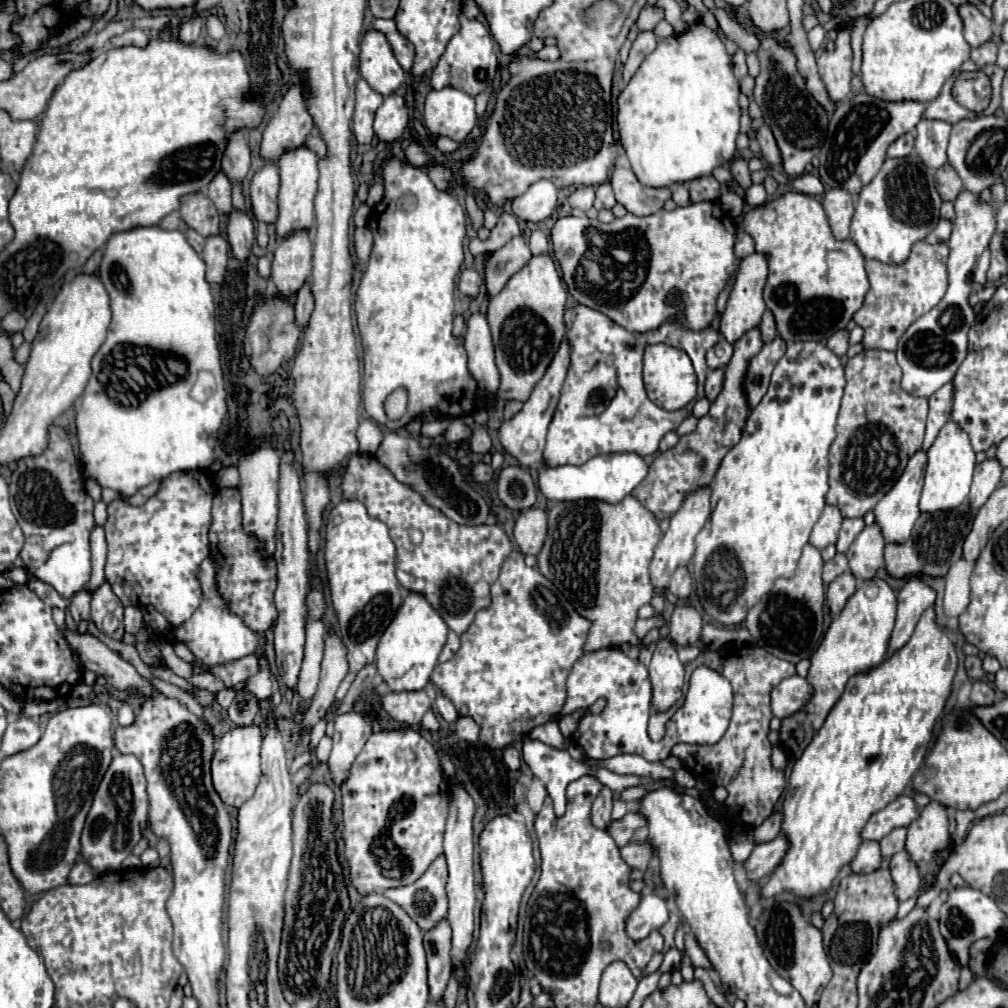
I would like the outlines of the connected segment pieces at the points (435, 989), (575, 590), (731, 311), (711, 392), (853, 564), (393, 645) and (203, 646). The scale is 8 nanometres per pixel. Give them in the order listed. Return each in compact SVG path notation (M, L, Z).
M440 919L430 931L424 931L424 949L428 955L430 997L444 995L452 973L452 929L448 919Z
M628 495L624 501L612 505L598 499L562 501L548 511L548 537L538 555L538 569L548 577L560 593L564 593L574 609L592 621L588 641L584 651L596 651L602 647L618 647L620 643L640 645L642 641L634 635L632 627L636 613L648 603L652 593L650 583L650 561L654 557L654 547L662 539L662 529L652 511L648 511L636 497Z
M754 251L752 255L744 257L740 261L740 267L738 267L738 275L732 285L732 291L730 291L730 297L728 297L728 307L722 315L722 321L720 321L720 333L726 337L728 343L734 343L738 341L748 329L760 325L760 319L762 319L762 313L766 309L766 303L764 303L764 285L766 285L766 279L768 279L768 255L766 253L758 253Z
M722 369L710 371L706 377L706 385L704 385L708 401L714 401L718 397L718 393L722 391L722 385L724 385L724 371Z
M878 523L868 525L850 545L846 557L850 563L850 571L858 579L872 579L876 571L884 565L884 547L886 539Z
M408 591L404 603L400 605L396 617L390 621L388 629L382 633L376 649L376 667L392 691L418 691L430 681L432 669L438 663L438 655L446 643L448 625L432 609L422 593Z
M204 559L202 561L202 569L200 569L200 583L202 583L202 603L200 607L194 611L194 615L184 621L184 625L174 629L174 639L176 641L184 641L190 651L196 655L196 659L204 665L216 665L216 663L224 663L230 659L240 659L248 653L254 653L256 647L260 645L260 639L256 633L252 633L236 615L230 615L222 597L216 593L216 583L214 583L214 571L216 565L212 563L212 559Z

